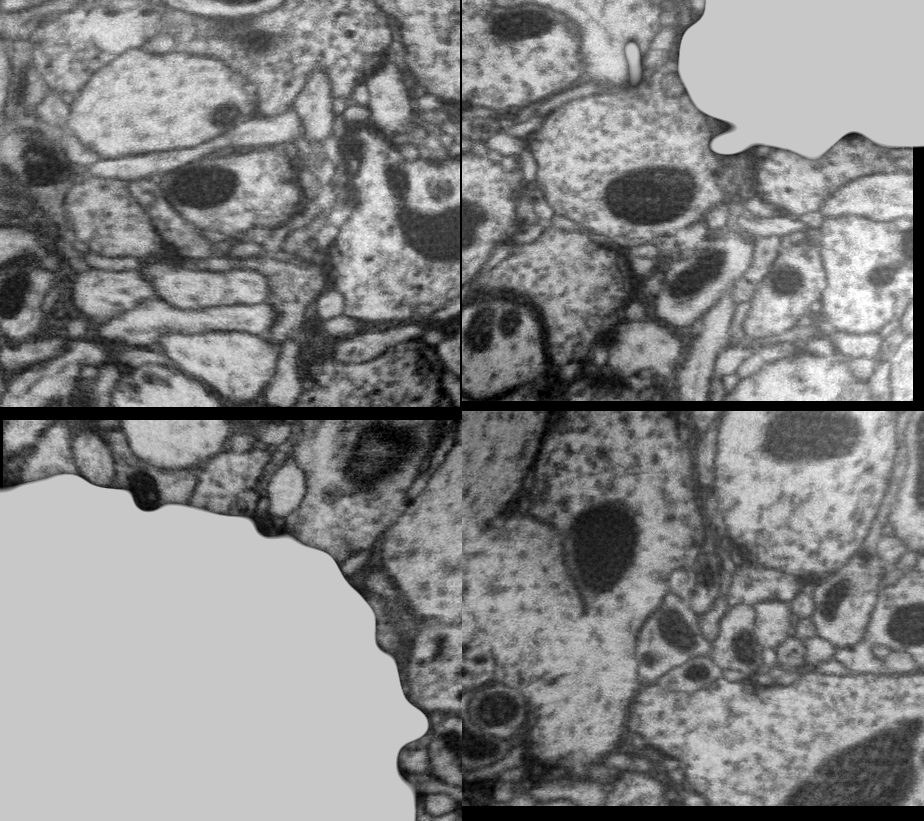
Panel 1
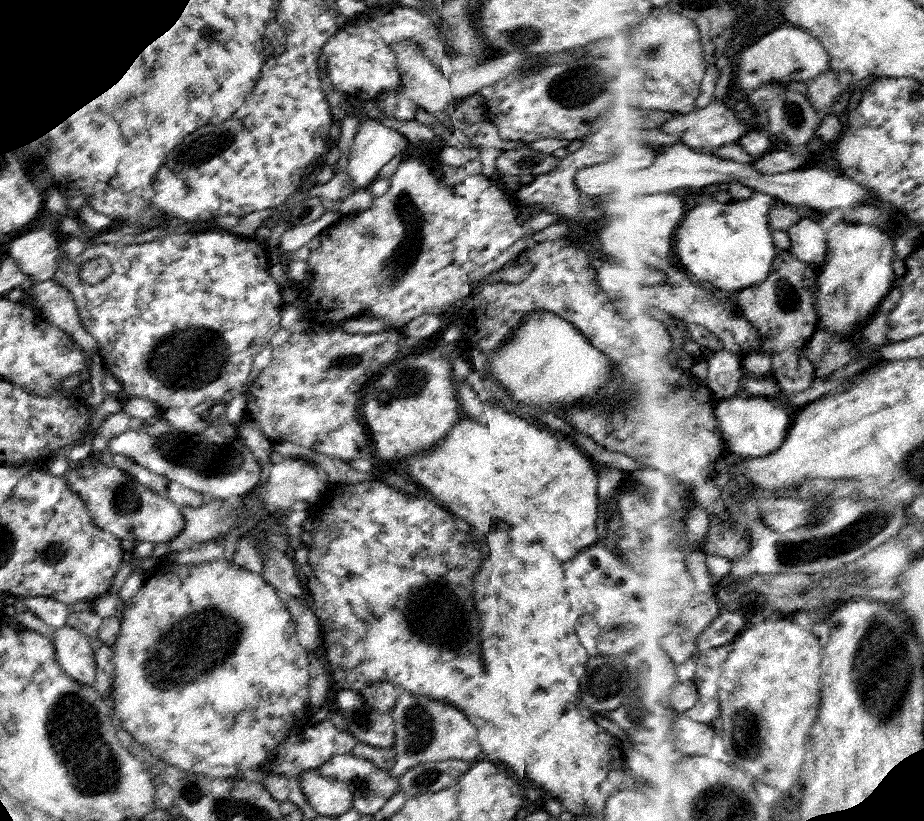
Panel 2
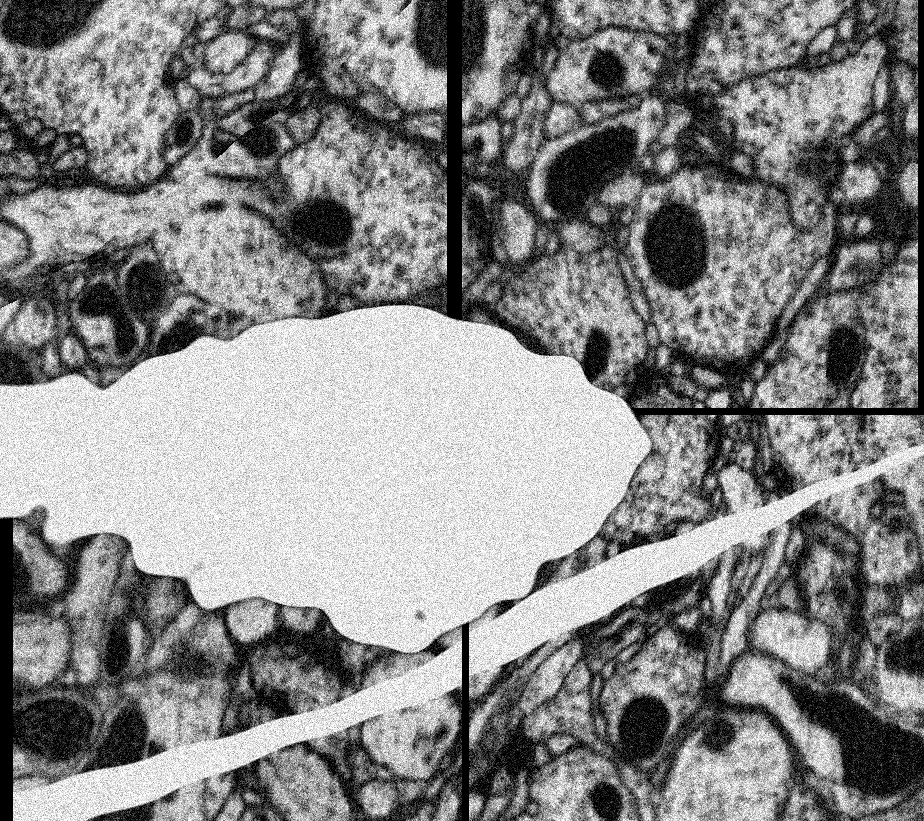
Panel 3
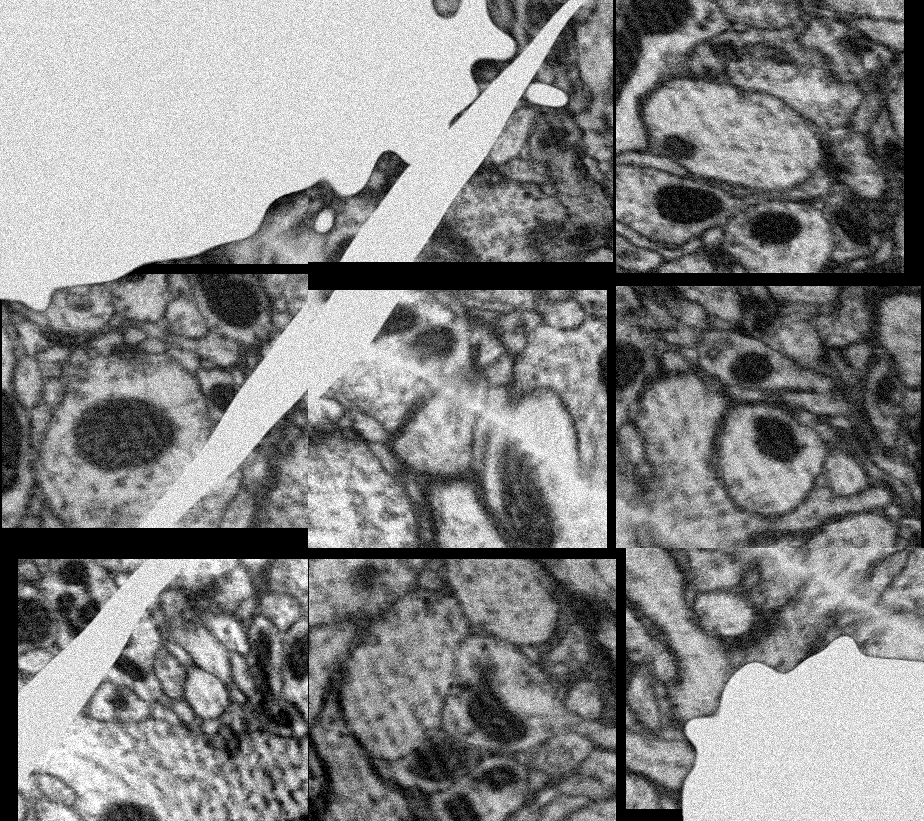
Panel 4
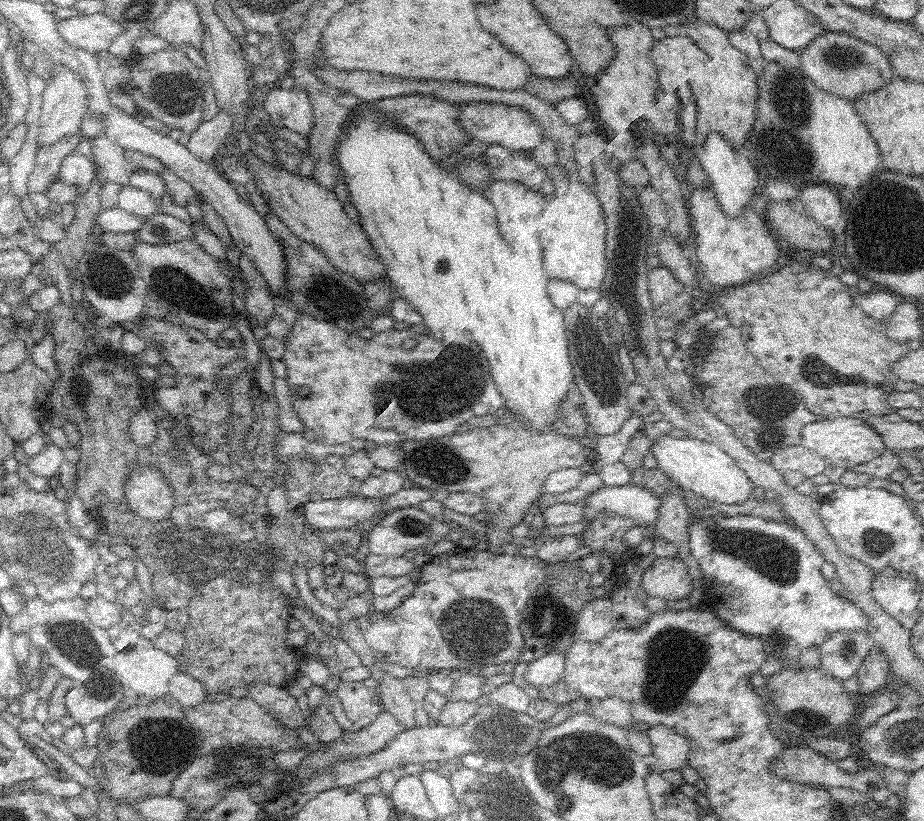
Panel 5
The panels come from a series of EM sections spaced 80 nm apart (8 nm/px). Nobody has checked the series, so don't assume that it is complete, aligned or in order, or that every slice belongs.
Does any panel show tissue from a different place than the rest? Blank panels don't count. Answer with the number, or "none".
5

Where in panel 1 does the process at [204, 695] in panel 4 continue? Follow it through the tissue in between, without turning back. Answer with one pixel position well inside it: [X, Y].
[772, 619]

